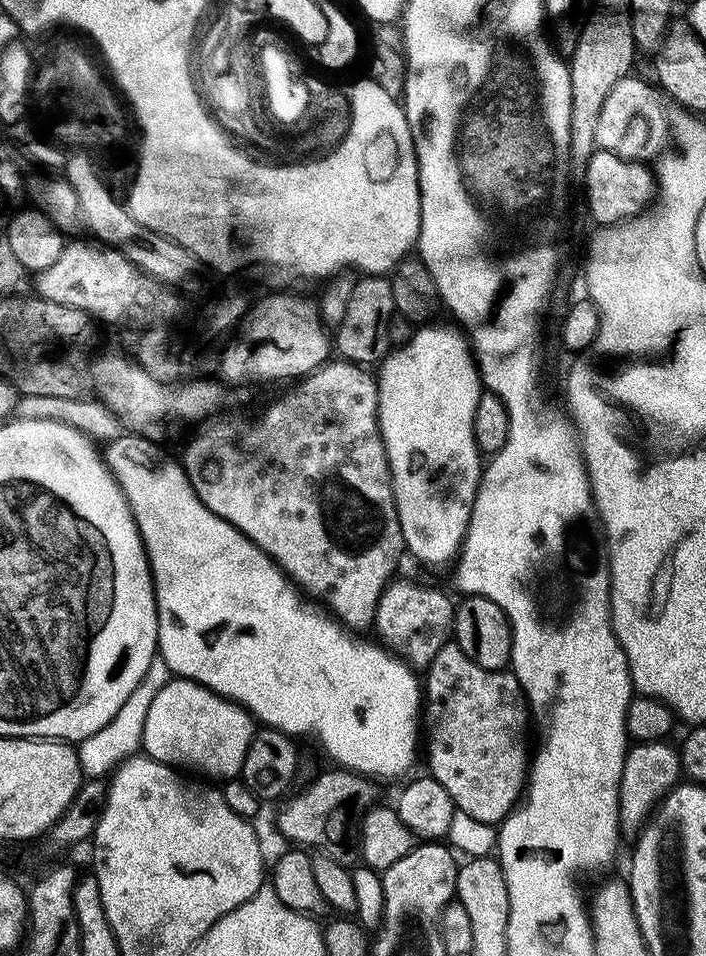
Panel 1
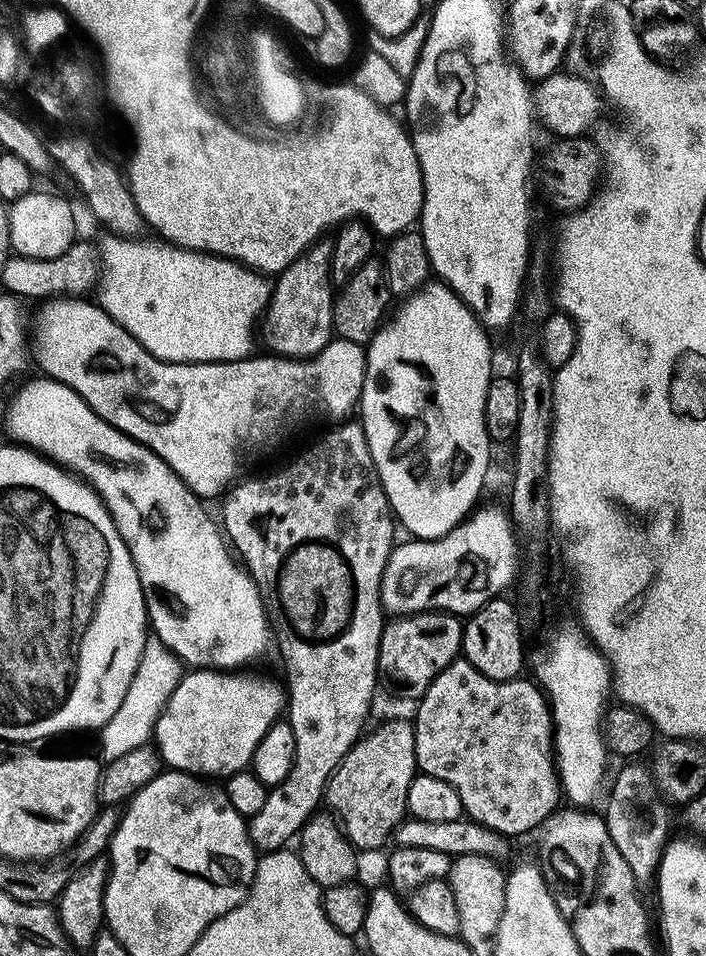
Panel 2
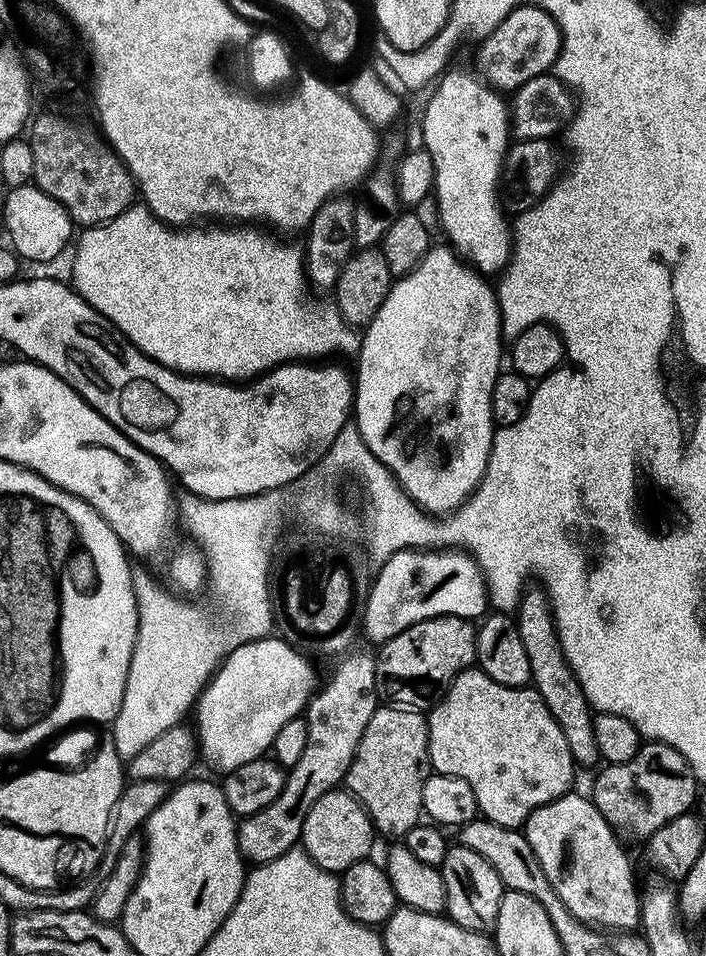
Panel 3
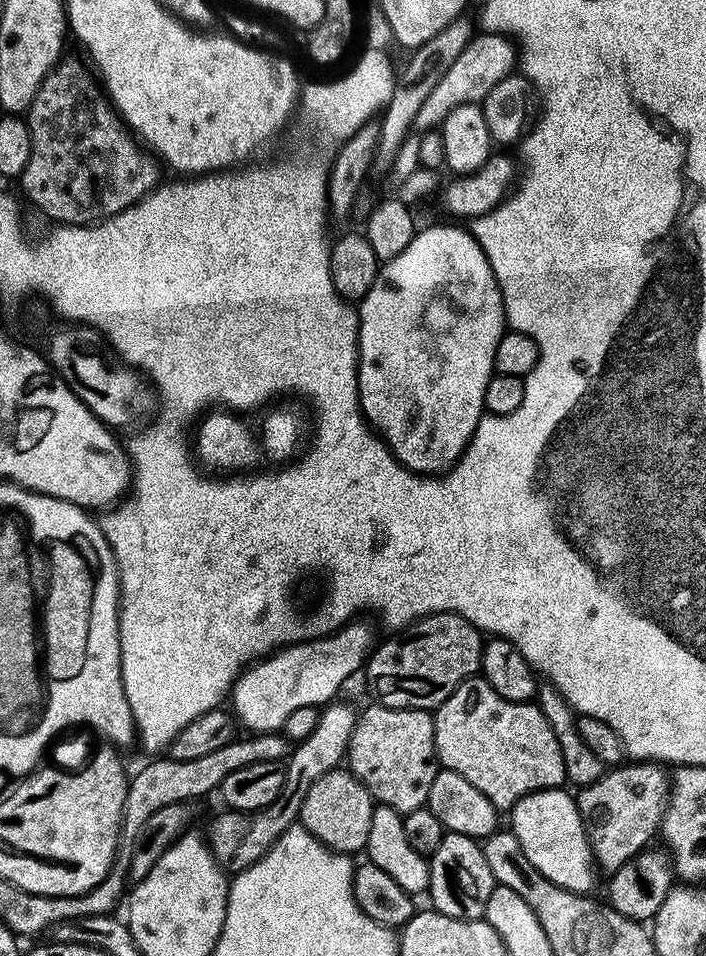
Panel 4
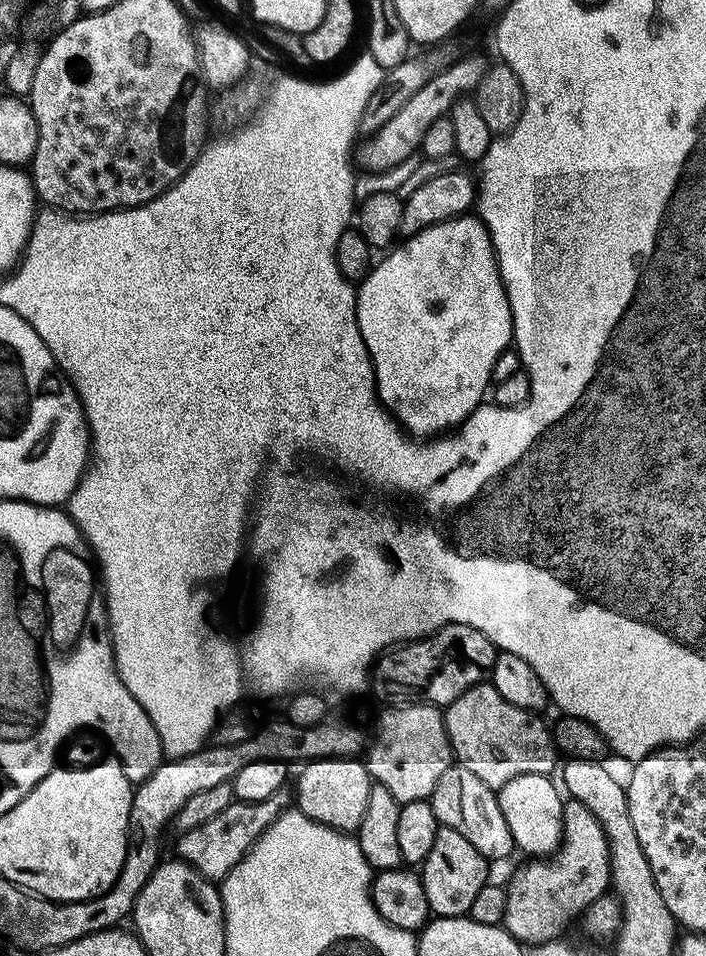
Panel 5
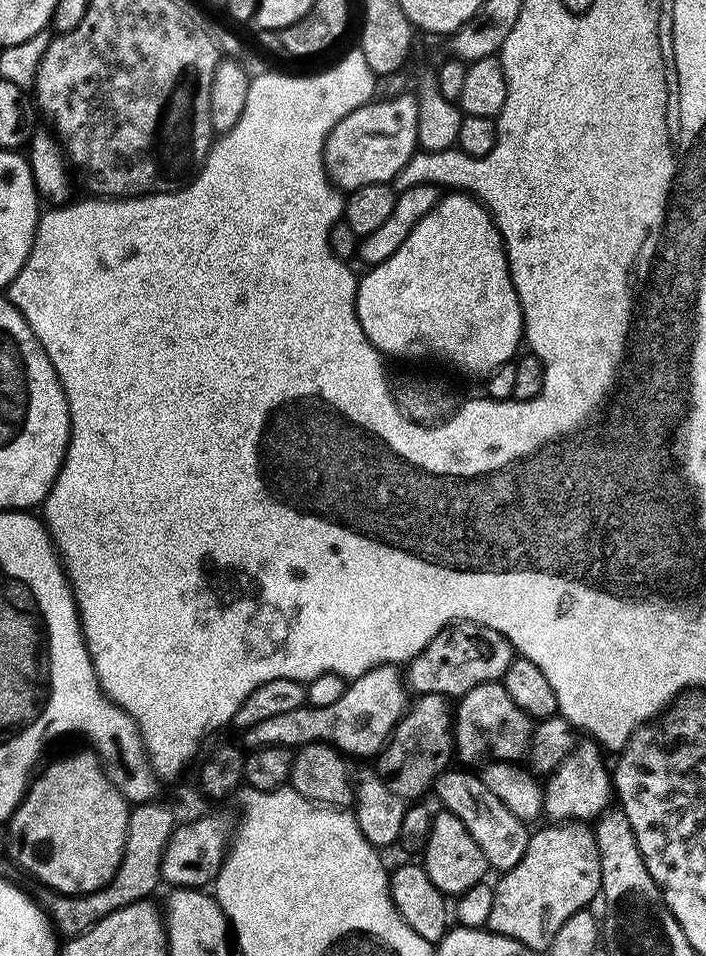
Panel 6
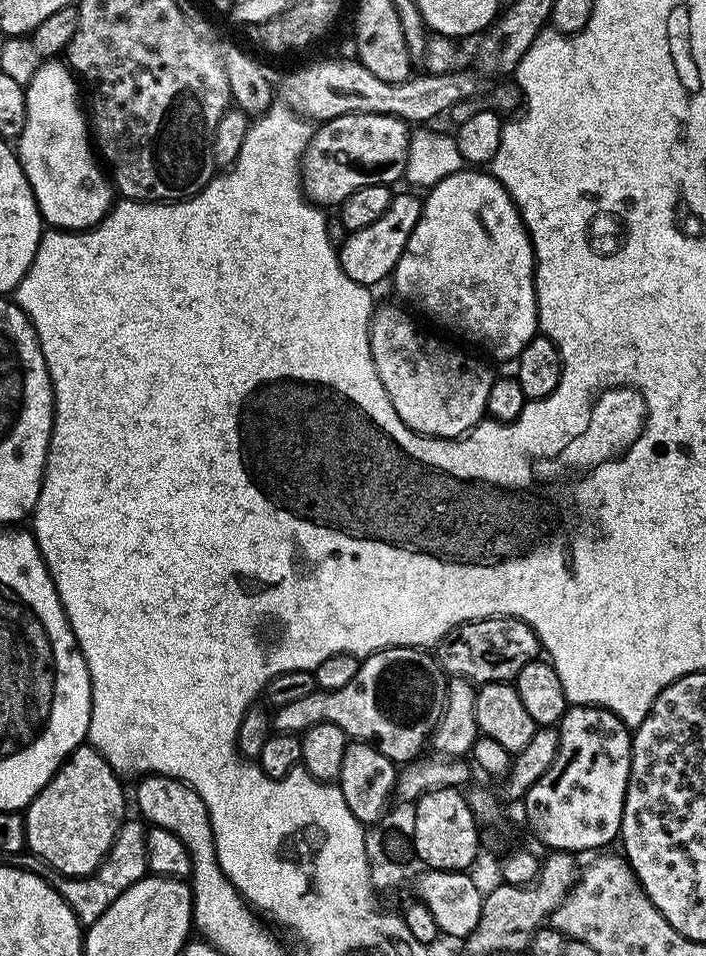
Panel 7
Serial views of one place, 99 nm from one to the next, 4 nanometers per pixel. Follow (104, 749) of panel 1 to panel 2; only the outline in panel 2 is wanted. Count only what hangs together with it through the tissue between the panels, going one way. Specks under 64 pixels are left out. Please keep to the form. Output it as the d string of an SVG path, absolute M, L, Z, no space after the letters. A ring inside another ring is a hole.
M149 638L144 643L142 658L130 682L130 690L126 690L126 698L122 698L122 706L118 706L118 710L114 710L114 718L110 718L110 722L106 722L103 728L99 729L101 752L99 755L105 761L122 758L122 754L138 750L153 739L156 719L160 716L172 691L178 686L181 675L180 657L169 652L161 640Z

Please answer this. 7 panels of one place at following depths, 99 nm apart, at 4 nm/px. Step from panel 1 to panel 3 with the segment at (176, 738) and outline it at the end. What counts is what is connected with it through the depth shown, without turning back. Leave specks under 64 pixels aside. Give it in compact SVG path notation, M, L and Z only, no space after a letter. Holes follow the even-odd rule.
M276 634L251 640L224 658L194 705L198 752L212 768L233 772L245 762L261 759L271 749L274 734L307 709L318 688L313 661Z

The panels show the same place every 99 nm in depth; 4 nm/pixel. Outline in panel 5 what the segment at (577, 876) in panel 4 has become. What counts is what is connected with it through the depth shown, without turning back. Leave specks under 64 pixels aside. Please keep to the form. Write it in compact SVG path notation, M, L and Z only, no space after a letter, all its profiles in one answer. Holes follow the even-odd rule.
M518 774L510 778L496 792L498 806L502 810L502 818L506 818L506 826L510 826L512 843L532 858L544 858L559 847L564 834L564 806L560 800L561 789L552 785L553 777L542 774Z

